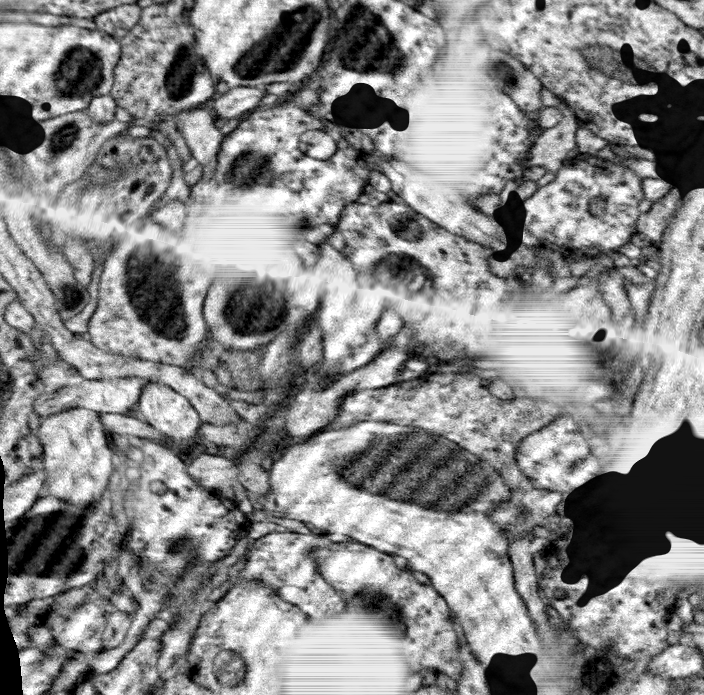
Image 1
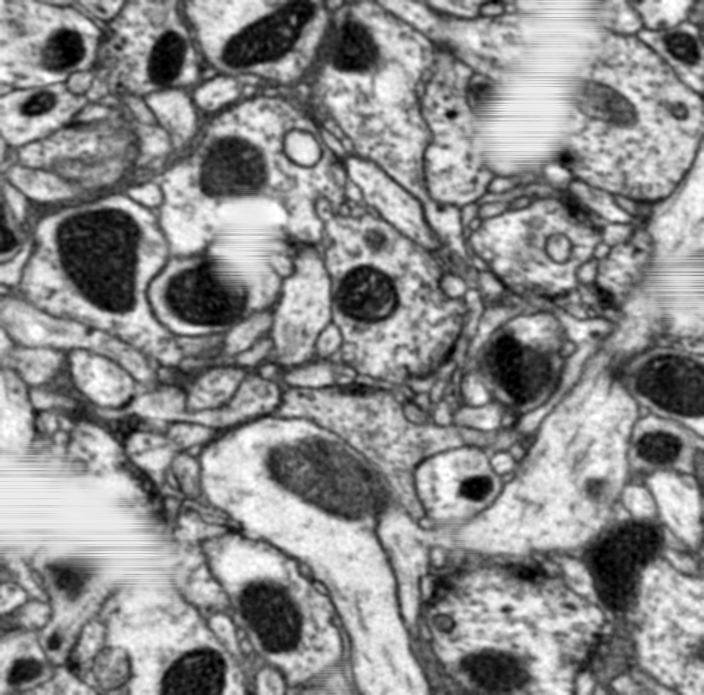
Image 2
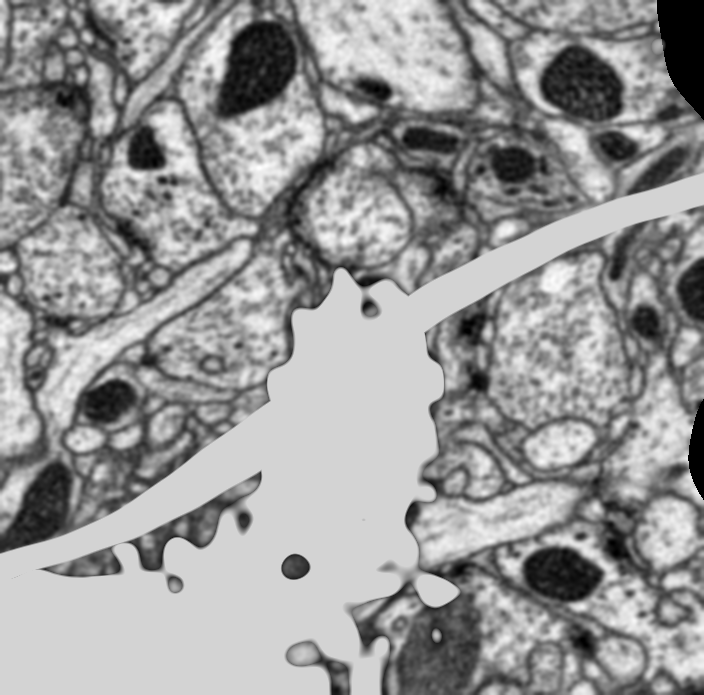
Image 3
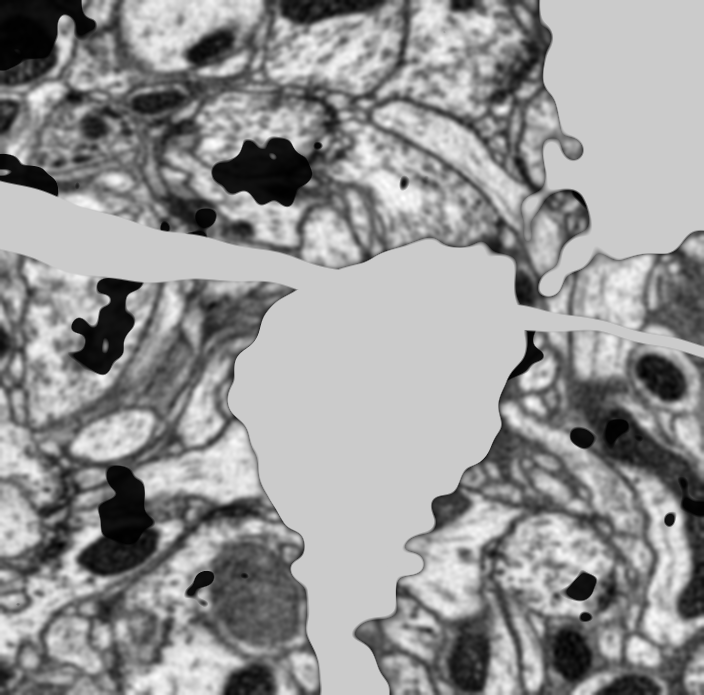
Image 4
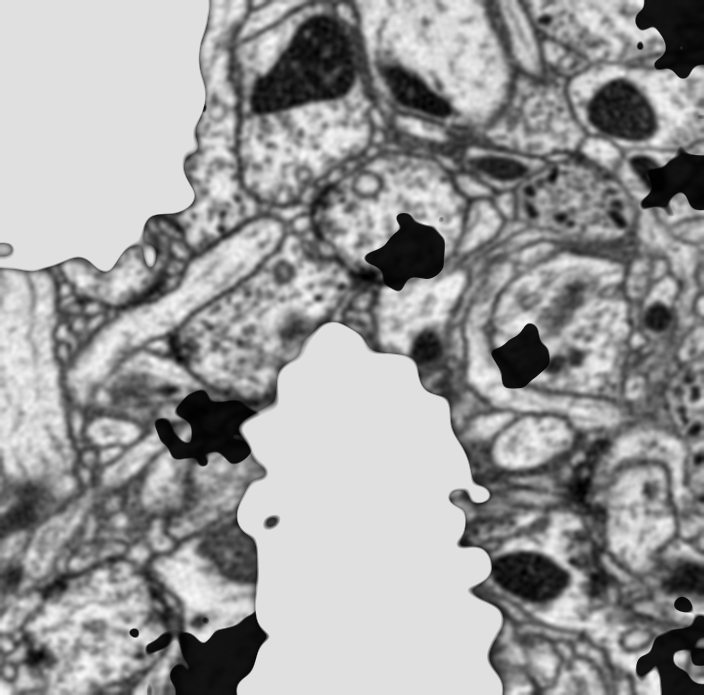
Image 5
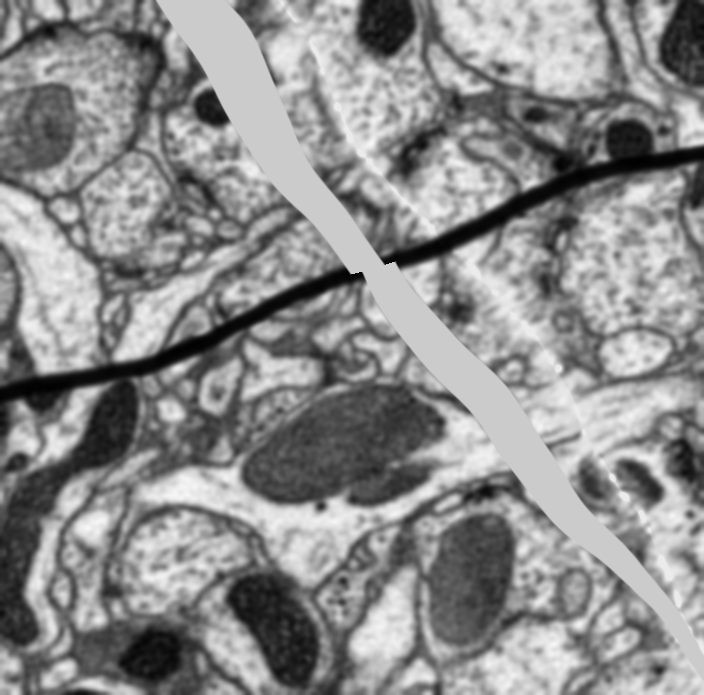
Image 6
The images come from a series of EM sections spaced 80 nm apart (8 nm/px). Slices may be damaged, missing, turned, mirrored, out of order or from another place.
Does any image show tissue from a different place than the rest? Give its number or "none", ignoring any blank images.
none

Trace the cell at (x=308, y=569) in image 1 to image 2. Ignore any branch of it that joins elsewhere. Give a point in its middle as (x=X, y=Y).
(x=184, y=558)

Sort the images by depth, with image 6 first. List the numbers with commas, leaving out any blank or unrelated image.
6, 3, 4, 5, 1, 2

